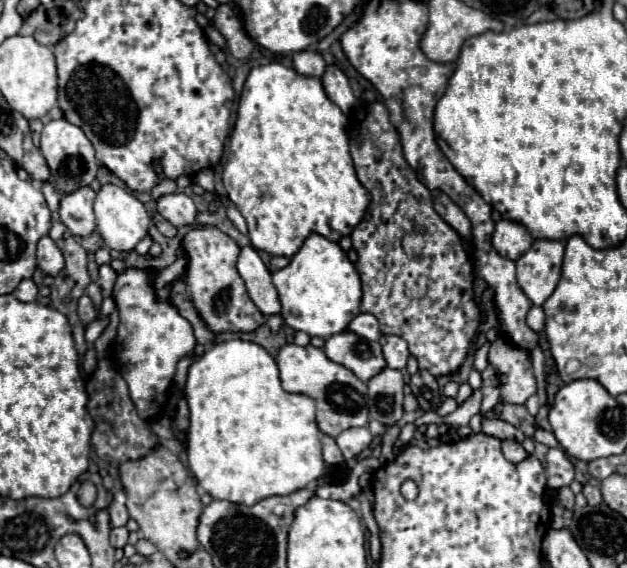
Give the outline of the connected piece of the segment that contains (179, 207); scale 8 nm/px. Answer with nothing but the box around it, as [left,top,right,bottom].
[157,193,197,227]

